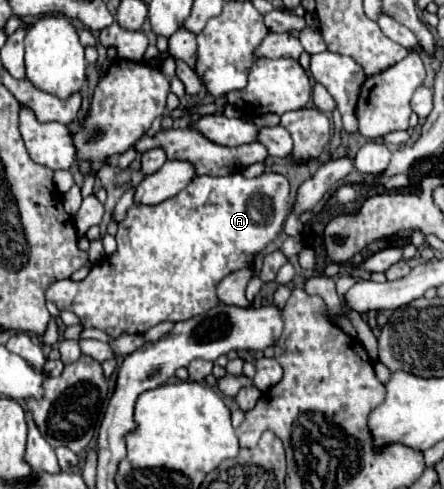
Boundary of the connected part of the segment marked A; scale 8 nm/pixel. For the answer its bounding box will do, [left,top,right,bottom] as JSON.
[46,174,290,336]

